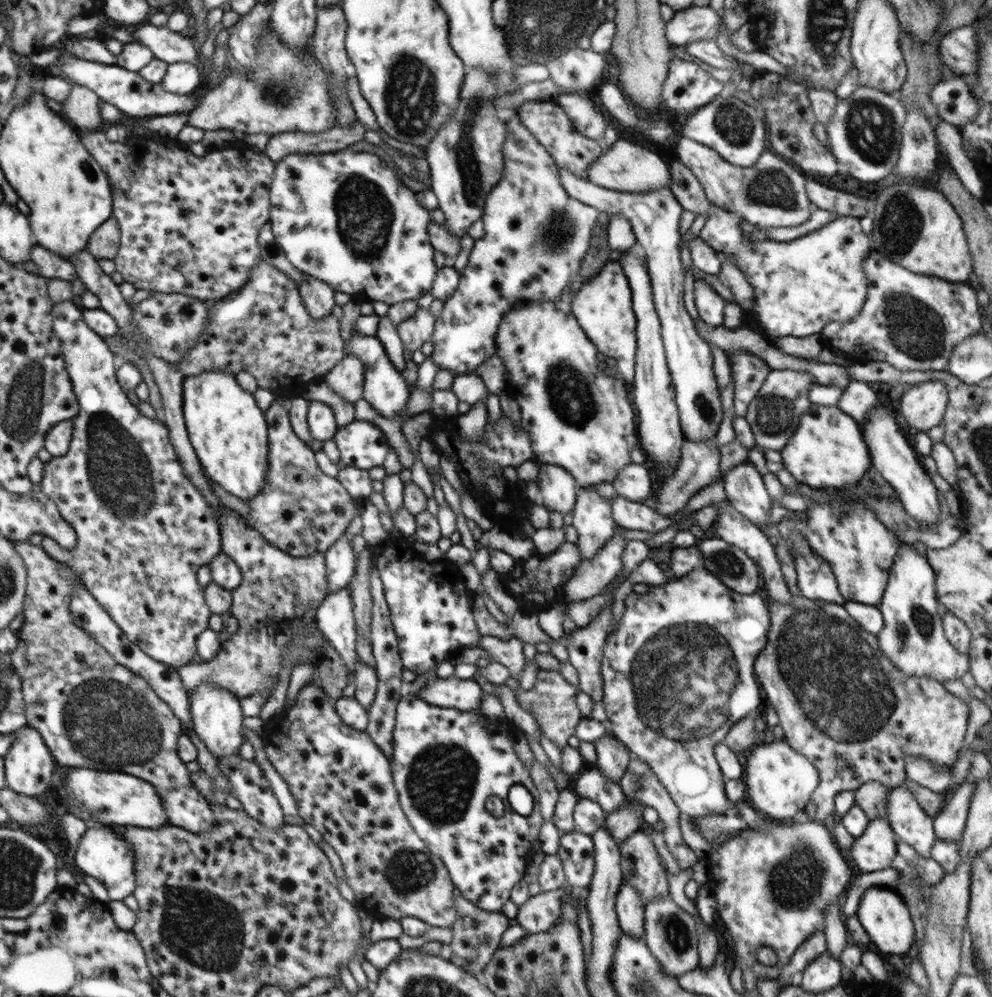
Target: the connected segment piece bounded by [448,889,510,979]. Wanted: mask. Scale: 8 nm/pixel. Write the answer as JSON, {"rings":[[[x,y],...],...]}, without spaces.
{"rings":[[[458,889],[455,890],[455,909],[457,922],[450,929],[452,931],[451,957],[448,959],[454,965],[462,968],[466,973],[480,978],[482,971],[492,959],[492,954],[500,947],[500,940],[504,932],[510,927],[509,918],[500,913],[489,913],[479,909],[472,902],[467,901]]]}

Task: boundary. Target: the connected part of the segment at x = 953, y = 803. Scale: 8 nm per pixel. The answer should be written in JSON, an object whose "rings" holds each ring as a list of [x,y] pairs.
{"rings":[[[966,780],[952,794],[950,800],[933,817],[933,829],[938,839],[954,841],[961,840],[967,821],[970,803],[975,793],[975,781]]]}

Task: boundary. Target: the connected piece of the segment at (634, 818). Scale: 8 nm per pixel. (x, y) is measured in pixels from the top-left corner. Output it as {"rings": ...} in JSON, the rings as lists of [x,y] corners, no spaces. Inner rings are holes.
{"rings":[[[627,798],[625,806],[607,815],[605,820],[607,833],[619,847],[623,840],[639,830],[642,811],[645,807],[645,804],[642,804],[639,800]]]}

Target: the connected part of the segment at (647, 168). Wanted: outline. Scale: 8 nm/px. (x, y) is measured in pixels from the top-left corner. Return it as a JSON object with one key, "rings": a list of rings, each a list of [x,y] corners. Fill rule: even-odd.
{"rings":[[[618,139],[599,158],[594,159],[584,178],[598,186],[626,193],[660,190],[663,186],[671,188],[673,182],[671,168],[662,157],[624,139]]]}

